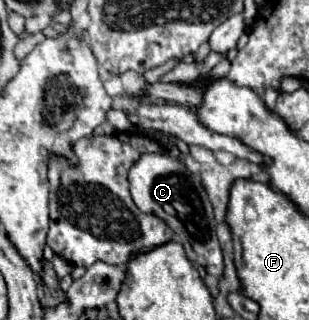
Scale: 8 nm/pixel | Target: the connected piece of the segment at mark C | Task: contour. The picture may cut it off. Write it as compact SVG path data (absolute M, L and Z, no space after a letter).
M173 146L167 148L165 154L143 154L133 168L129 170L131 196L135 206L145 214L159 216L183 244L185 254L191 262L199 262L209 276L223 276L223 254L215 234L215 218L205 188L197 184L187 170L187 166L179 160L179 150Z

